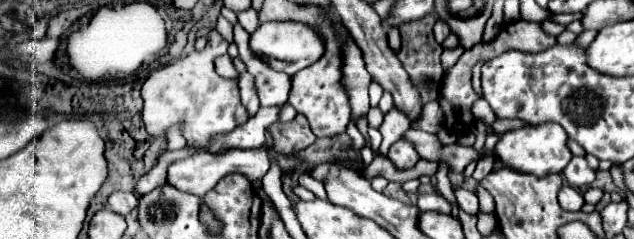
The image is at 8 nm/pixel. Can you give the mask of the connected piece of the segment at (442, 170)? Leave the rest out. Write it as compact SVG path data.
M438 163L438 171L436 171L436 185L438 185L438 189L440 189L440 193L450 201L450 203L456 203L456 199L454 199L454 195L452 195L452 191L450 191L450 179L448 179L448 173L450 173L450 169L448 169L448 163Z

